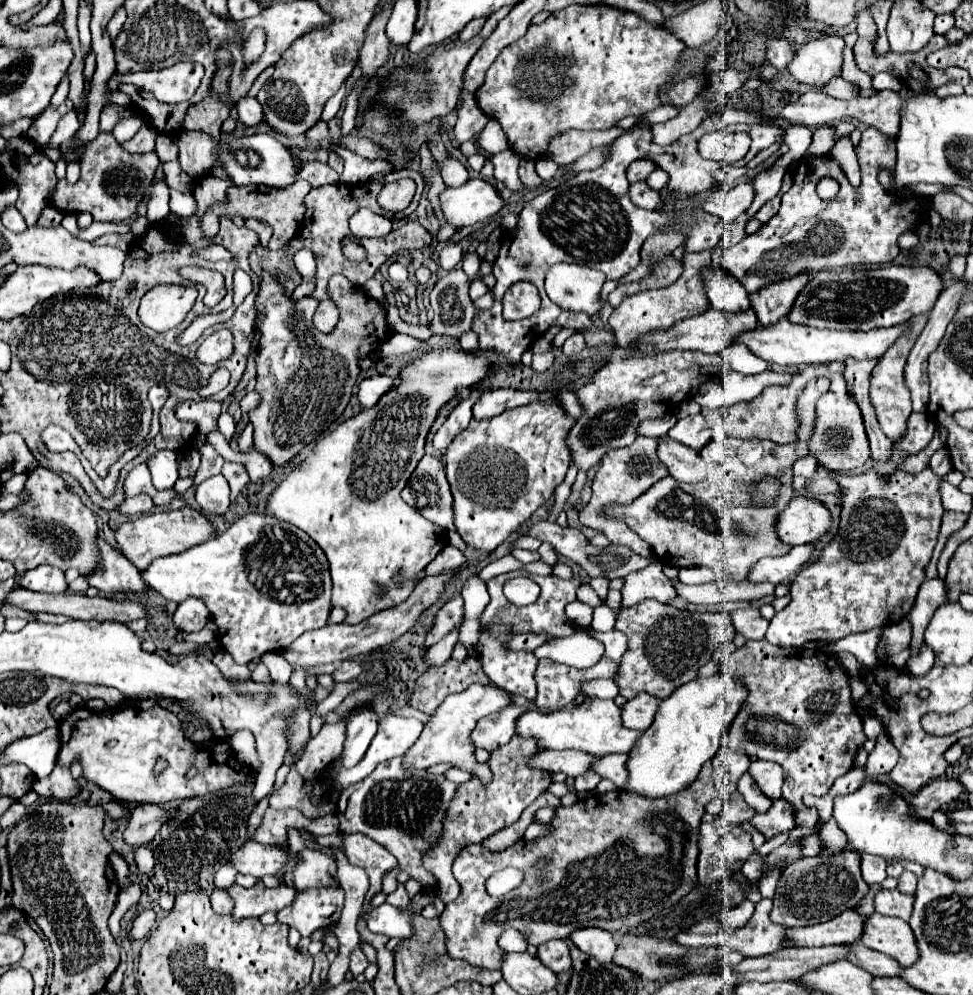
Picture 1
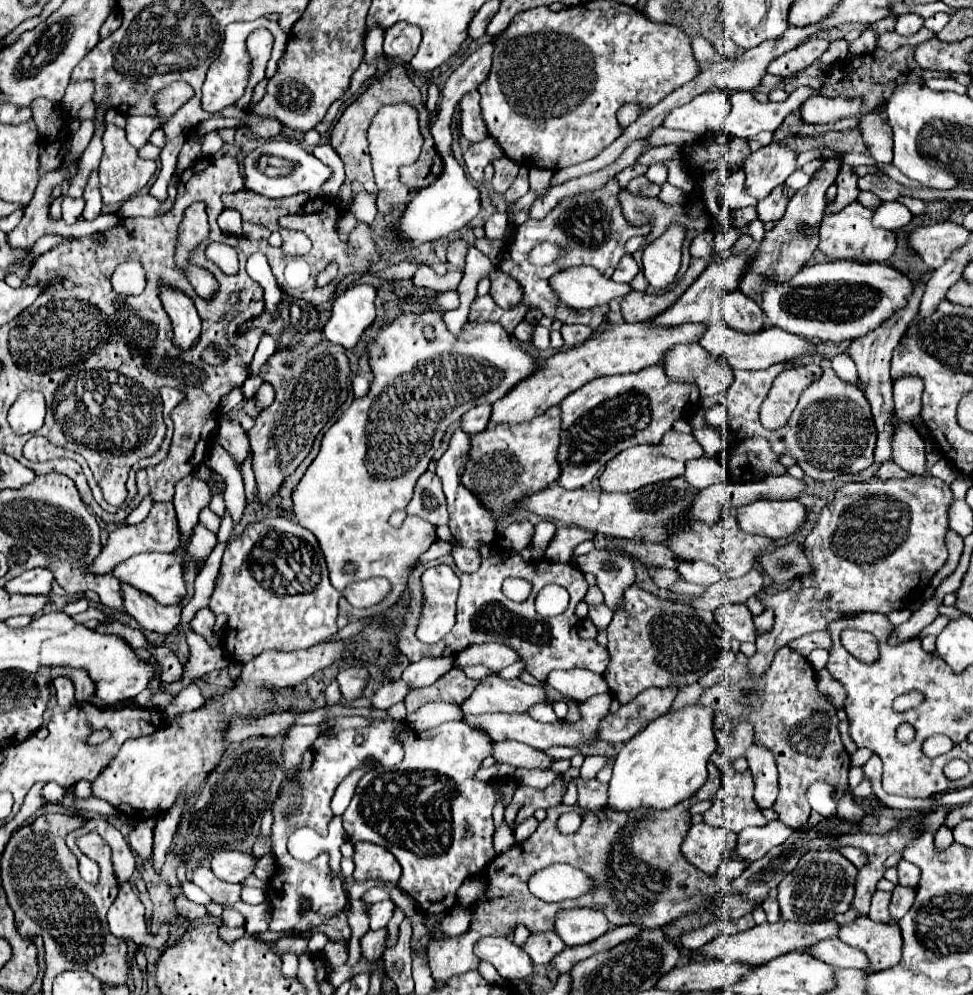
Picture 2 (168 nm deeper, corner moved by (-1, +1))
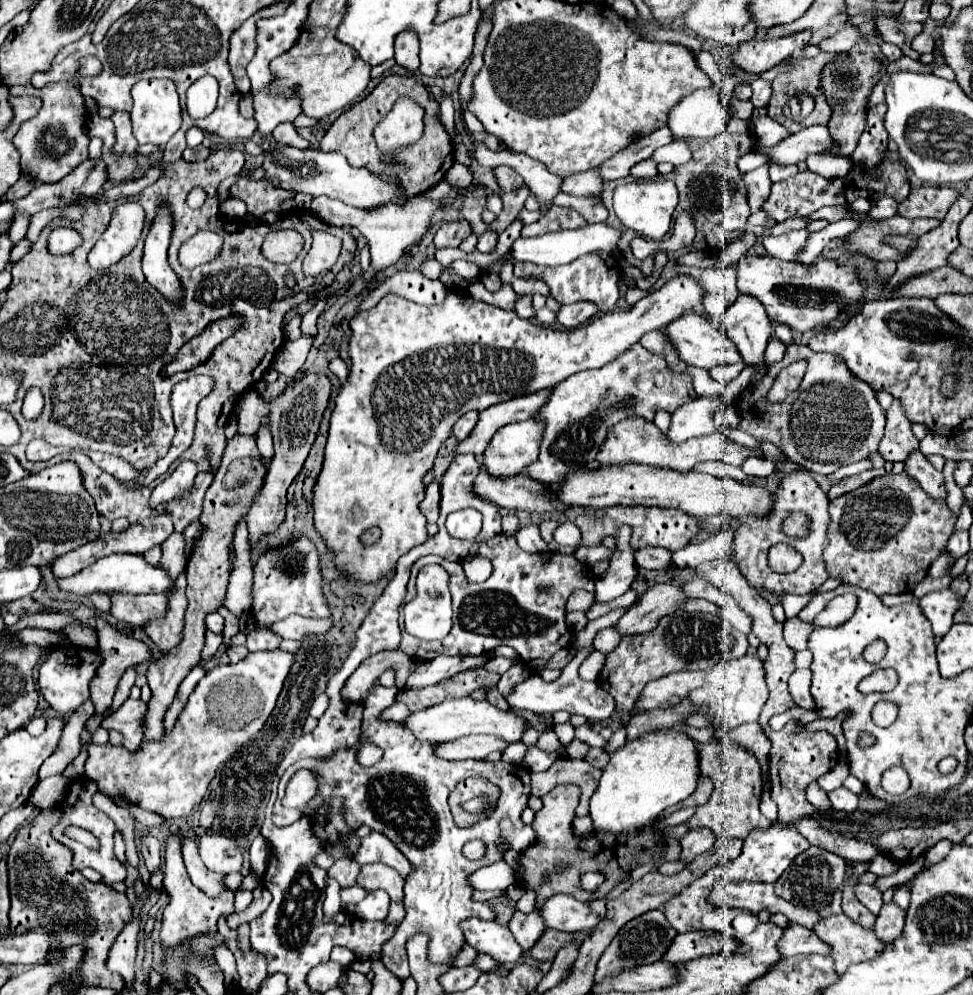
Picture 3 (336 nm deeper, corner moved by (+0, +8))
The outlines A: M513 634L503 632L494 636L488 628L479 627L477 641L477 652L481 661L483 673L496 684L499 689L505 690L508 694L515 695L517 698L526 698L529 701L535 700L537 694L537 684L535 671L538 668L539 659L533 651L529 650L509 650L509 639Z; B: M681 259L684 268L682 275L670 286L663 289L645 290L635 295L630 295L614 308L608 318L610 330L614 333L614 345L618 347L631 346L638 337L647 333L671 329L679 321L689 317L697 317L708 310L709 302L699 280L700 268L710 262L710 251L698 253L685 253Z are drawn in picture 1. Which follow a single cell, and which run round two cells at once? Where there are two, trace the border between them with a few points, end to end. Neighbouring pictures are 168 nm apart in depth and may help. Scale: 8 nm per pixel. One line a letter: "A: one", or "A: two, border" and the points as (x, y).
A: one
B: one

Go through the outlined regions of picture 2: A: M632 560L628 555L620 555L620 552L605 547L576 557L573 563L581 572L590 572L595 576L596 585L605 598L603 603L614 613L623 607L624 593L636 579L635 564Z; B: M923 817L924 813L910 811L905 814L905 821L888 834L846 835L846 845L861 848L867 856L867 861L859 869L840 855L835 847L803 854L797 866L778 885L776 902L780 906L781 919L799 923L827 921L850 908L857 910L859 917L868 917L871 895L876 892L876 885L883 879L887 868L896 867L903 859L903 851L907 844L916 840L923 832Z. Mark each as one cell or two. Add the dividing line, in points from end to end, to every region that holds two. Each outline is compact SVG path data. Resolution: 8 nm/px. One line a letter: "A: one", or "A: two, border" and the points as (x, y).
A: one
B: two, border (858, 869), (854, 877), (854, 893), (848, 905), (849, 908)

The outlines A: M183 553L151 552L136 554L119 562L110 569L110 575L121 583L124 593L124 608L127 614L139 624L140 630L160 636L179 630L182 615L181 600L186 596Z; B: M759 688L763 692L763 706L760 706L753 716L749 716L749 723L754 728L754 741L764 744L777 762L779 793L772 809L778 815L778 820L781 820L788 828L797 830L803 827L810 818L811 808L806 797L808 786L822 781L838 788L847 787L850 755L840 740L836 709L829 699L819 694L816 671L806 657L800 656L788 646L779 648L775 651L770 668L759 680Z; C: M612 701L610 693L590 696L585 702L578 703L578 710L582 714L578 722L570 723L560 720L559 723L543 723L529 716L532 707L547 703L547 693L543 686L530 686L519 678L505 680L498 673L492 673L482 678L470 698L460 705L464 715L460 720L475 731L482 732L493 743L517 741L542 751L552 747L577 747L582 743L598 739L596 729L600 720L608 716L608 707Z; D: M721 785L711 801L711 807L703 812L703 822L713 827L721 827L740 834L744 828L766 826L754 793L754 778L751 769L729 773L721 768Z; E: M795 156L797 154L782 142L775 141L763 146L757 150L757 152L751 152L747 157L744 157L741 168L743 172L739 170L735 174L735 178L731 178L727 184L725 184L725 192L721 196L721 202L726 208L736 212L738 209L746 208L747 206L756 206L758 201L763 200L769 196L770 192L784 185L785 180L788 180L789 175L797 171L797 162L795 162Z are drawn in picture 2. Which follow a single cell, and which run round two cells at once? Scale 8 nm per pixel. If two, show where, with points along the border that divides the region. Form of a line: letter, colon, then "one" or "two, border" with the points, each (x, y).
A: two, border (121, 583), (130, 585), (150, 595), (161, 604), (179, 603)
B: one
C: two, border (528, 712), (514, 712), (510, 714), (485, 712), (478, 714), (466, 713), (464, 715)
D: one
E: two, border (743, 171), (745, 176), (744, 187), (757, 201)

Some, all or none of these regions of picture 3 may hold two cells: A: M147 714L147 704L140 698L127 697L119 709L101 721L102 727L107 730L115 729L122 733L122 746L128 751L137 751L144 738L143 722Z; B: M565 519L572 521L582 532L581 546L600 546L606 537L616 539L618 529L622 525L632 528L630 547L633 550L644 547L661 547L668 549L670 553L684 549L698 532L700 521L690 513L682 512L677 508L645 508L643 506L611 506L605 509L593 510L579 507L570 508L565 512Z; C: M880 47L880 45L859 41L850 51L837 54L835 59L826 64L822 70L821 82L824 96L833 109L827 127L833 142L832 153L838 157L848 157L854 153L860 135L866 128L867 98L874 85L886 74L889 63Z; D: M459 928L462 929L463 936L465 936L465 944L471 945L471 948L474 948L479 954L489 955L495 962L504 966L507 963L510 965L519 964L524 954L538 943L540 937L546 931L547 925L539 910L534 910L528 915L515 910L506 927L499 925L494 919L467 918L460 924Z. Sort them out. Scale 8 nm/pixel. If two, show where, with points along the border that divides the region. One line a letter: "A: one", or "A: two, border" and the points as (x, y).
A: one
B: one
C: one
D: two, border (507, 926), (511, 935), (525, 953)

